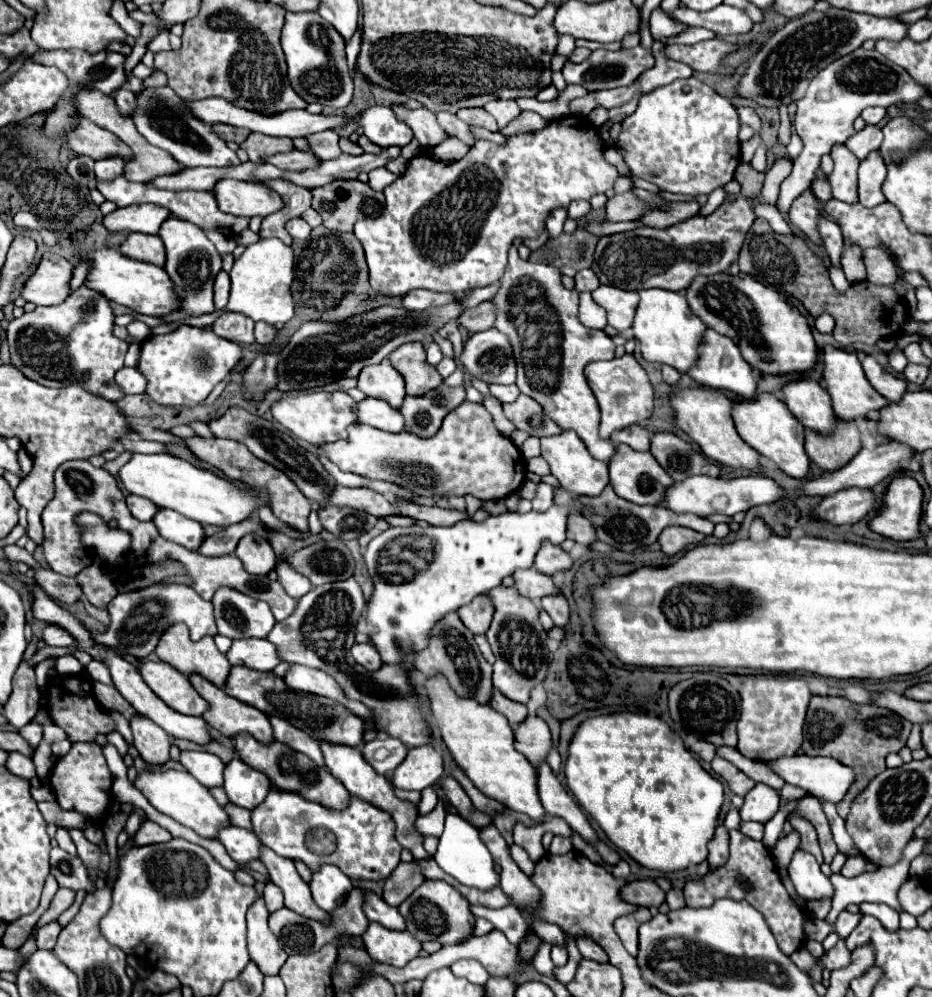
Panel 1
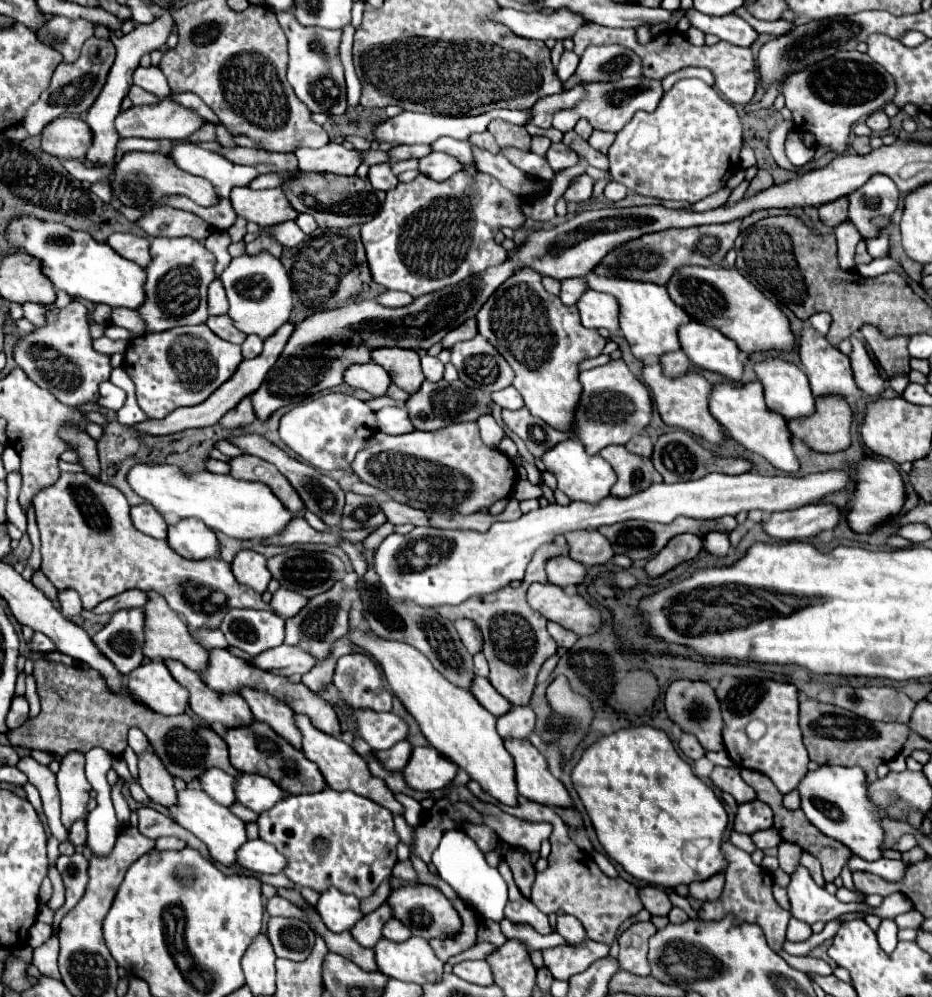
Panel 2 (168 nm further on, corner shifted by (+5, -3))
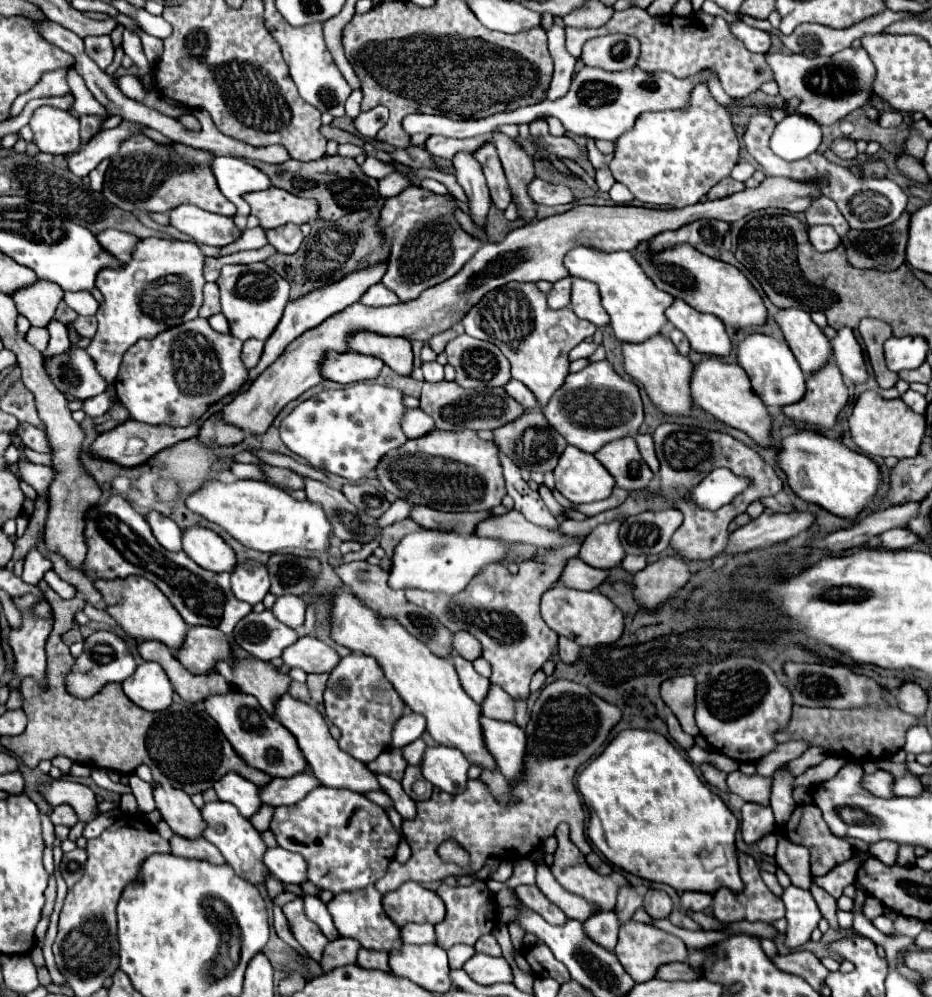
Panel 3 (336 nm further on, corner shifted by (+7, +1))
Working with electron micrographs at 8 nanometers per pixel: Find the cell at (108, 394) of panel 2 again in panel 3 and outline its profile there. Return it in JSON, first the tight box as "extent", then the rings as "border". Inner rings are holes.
{"extent":[83,386,115,418],"border":[[[113,386],[107,388],[107,392],[103,392],[101,396],[93,396],[89,400],[83,402],[83,412],[91,418],[97,418],[97,416],[103,416],[107,410],[109,410],[109,400],[111,396],[115,396],[113,392]]]}

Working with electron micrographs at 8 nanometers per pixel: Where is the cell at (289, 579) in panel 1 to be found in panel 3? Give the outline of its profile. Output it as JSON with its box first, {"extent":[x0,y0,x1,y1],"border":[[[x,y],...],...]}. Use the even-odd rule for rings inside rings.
{"extent":[273,596,305,628],"border":[[[281,596],[277,598],[273,610],[277,620],[287,624],[289,628],[301,628],[305,622],[305,602],[299,596]]]}

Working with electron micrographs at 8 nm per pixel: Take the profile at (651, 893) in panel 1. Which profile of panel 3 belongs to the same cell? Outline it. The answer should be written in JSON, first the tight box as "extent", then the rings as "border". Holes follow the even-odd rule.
{"extent":[643,890,673,918],"border":[[[647,890],[643,908],[651,918],[667,918],[673,910],[673,902],[667,892],[663,890]]]}

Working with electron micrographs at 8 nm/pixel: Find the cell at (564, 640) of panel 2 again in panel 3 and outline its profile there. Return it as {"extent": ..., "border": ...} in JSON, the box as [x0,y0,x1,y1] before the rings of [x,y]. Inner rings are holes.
{"extent":[559,638,581,664],"border":[[[559,638],[559,658],[565,664],[577,664],[581,658],[581,646],[577,646],[573,640]]]}

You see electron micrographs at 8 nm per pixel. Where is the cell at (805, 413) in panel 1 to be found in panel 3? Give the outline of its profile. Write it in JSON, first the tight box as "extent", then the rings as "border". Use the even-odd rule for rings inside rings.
{"extent":[737,332,805,406],"border":[[[759,332],[749,334],[737,346],[737,362],[747,372],[757,396],[767,406],[795,404],[805,394],[805,376],[785,340],[779,340],[779,338],[773,338],[767,334],[759,334]]]}

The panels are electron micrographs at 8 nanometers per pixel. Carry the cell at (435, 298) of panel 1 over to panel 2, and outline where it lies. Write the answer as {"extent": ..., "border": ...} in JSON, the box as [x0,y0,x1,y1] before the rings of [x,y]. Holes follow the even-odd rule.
{"extent":[377,292,415,306],"border":[[[385,292],[385,294],[381,294],[381,296],[377,298],[377,302],[383,304],[383,306],[407,306],[407,304],[411,304],[413,300],[415,300],[415,298],[409,296],[407,292]]]}

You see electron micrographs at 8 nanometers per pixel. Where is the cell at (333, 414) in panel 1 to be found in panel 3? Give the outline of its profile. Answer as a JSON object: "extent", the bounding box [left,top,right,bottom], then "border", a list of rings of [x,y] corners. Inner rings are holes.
{"extent":[279,382,407,482],"border":[[[355,382],[345,388],[323,390],[315,396],[311,396],[309,400],[301,402],[289,416],[283,418],[279,430],[281,430],[281,440],[285,442],[285,446],[293,454],[305,458],[313,468],[343,476],[351,482],[357,482],[357,480],[369,476],[379,466],[381,458],[389,450],[399,448],[407,442],[407,436],[401,430],[401,420],[403,420],[405,412],[407,412],[407,408],[403,404],[401,390],[381,386],[375,382]]]}

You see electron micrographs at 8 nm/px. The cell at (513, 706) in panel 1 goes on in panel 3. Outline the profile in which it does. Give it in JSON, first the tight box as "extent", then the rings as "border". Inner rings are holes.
{"extent":[451,648,491,704],"border":[[[451,648],[451,660],[453,660],[455,668],[457,668],[457,674],[459,674],[459,680],[461,680],[463,690],[465,690],[477,704],[481,704],[481,700],[485,700],[485,696],[487,696],[487,692],[489,692],[489,684],[491,684],[491,682],[489,682],[487,678],[479,676],[469,660],[465,660],[465,658],[461,658],[461,656],[453,656],[453,652],[455,652],[455,650]]]}

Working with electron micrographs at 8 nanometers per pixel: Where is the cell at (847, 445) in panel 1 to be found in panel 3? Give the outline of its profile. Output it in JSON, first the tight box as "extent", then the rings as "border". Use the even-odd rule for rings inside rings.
{"extent":[783,362,849,428],"border":[[[827,362],[817,372],[807,376],[805,396],[795,404],[785,406],[783,412],[793,420],[831,428],[847,400],[849,392],[843,384],[841,372],[837,372],[835,364]]]}

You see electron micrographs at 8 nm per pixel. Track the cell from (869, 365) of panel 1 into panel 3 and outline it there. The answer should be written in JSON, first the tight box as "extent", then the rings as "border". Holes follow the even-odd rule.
{"extent":[831,328,869,384],"border":[[[851,328],[837,330],[837,336],[831,340],[831,348],[833,348],[835,362],[837,362],[837,366],[845,378],[853,380],[855,384],[865,382],[869,378],[869,374],[865,370],[861,346],[855,340]]]}

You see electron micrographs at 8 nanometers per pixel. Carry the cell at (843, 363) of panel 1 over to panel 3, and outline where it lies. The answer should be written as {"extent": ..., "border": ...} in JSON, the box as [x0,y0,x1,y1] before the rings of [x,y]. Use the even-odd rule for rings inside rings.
{"extent":[775,308,833,376],"border":[[[783,308],[775,314],[789,348],[793,350],[805,376],[813,374],[817,368],[833,358],[829,352],[829,340],[821,328],[811,320],[811,316],[801,308]]]}

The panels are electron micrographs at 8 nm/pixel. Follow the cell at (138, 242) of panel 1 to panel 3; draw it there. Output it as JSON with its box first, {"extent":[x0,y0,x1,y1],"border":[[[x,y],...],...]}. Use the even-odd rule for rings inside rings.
{"extent":[97,230,137,264],"border":[[[105,230],[97,236],[97,242],[101,244],[103,250],[107,250],[111,256],[125,264],[131,260],[131,248],[137,242],[137,238],[121,230]]]}

